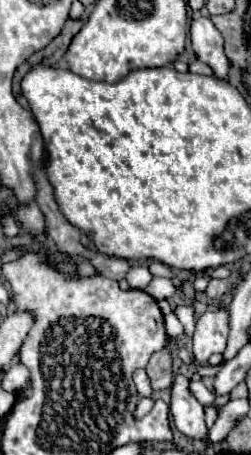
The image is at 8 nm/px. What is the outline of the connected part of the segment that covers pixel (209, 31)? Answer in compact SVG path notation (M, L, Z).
M209 17L193 19L191 23L191 43L195 55L213 69L217 79L229 79L229 61L223 53L223 37L215 29Z

